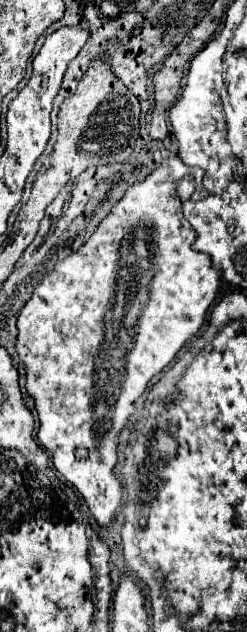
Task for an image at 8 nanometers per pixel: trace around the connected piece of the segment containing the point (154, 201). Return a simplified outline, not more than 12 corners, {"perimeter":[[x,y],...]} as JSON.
{"perimeter":[[160,163],[34,287],[38,441],[100,527],[220,271]]}

